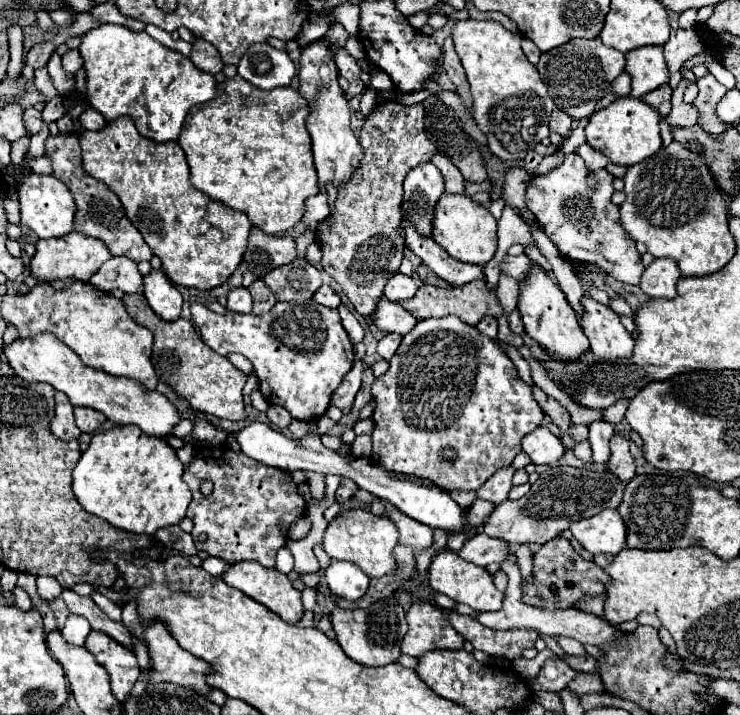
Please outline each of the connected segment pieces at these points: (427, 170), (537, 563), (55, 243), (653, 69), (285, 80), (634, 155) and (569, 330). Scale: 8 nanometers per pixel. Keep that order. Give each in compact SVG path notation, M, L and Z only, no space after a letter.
M427 161L411 169L411 173L407 173L403 187L403 213L413 221L421 235L429 235L435 203L445 191L443 175L431 161Z
M555 537L555 541L545 543L533 555L533 579L521 581L523 601L541 609L567 609L577 603L583 595L597 595L605 591L609 575L597 567L593 561L585 561L571 547L571 543L563 537Z
M67 233L63 237L53 237L53 239L39 239L35 243L35 255L29 261L29 269L31 275L37 281L55 281L55 279L77 279L87 283L91 279L91 275L111 257L111 253L107 251L107 245L103 245L103 241L93 239L93 237L85 237L81 233Z
M647 45L625 53L625 71L631 75L631 95L643 97L643 93L655 91L669 81L669 69L663 59L663 47Z
M255 43L243 53L237 73L259 89L275 89L289 85L297 69L287 51L273 49L269 43Z
M621 97L613 101L609 107L593 113L589 119L589 125L585 129L587 143L607 155L611 163L631 167L655 153L655 149L661 149L661 135L659 135L659 113L651 109L643 99L635 97Z
M537 267L531 269L531 273L519 283L519 303L517 309L521 313L525 331L529 337L533 337L537 343L541 343L551 355L563 359L563 361L573 361L581 357L589 345L587 337L579 325L579 319L575 311L571 309L569 301L565 299L565 293L559 289L559 285L545 273L545 269Z

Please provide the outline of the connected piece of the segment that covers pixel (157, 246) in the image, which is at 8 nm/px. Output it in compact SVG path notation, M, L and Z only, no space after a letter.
M119 117L107 123L101 131L83 133L81 149L85 171L91 177L107 183L109 189L121 199L127 217L141 231L151 251L161 259L161 267L171 283L207 291L225 283L231 277L247 249L247 237L253 225L245 213L227 209L225 205L209 199L205 193L193 187L193 183L189 181L189 165L185 161L185 153L177 141L155 143L139 135L131 117Z

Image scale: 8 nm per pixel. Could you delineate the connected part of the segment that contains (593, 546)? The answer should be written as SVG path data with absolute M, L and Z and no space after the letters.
M603 509L591 519L581 519L571 525L573 537L593 555L611 553L617 555L625 549L623 541L627 537L627 527L619 517L617 509Z

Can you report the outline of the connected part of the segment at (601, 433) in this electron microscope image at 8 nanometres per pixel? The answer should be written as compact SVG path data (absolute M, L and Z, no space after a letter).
M595 421L589 427L589 443L593 451L593 463L607 463L609 461L609 439L613 435L613 427L605 421Z

